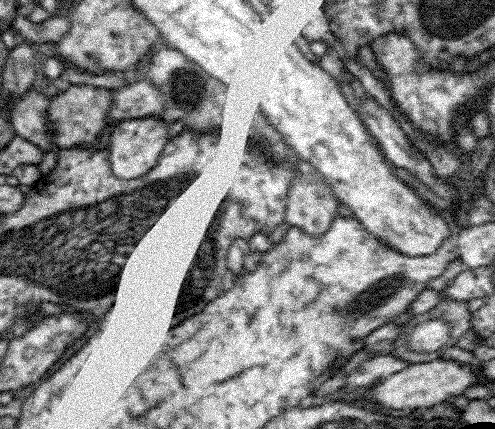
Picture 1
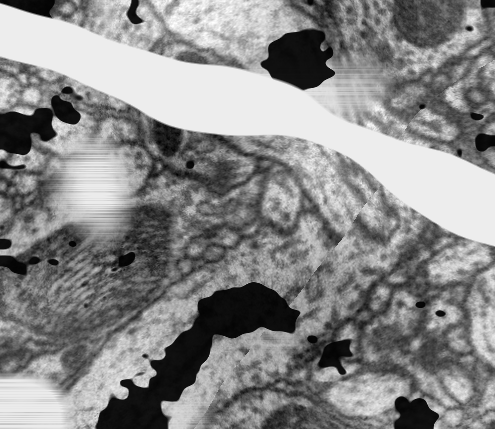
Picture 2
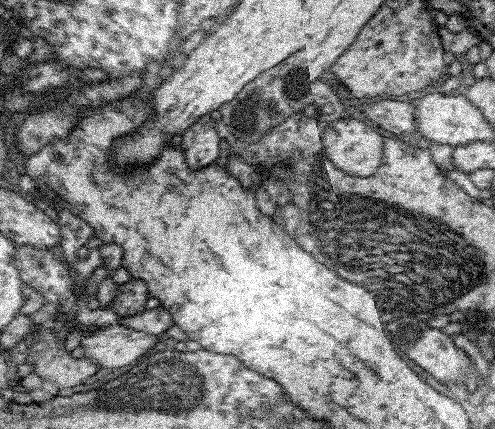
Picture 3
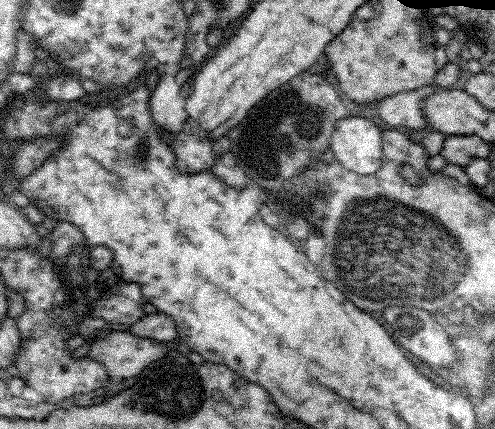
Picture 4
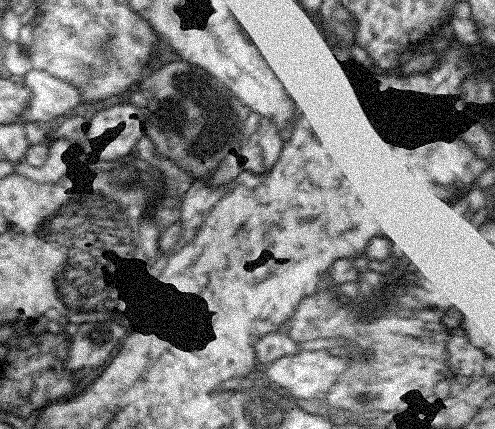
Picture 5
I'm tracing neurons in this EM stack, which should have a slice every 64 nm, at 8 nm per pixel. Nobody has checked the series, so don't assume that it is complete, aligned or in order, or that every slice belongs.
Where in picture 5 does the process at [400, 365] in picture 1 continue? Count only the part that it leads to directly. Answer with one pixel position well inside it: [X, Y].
[267, 350]

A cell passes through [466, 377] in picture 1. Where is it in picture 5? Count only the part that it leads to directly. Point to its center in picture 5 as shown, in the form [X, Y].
[305, 374]

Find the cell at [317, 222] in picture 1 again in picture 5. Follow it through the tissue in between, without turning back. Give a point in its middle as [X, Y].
[264, 148]

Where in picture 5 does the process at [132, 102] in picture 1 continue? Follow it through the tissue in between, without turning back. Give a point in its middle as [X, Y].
[51, 99]

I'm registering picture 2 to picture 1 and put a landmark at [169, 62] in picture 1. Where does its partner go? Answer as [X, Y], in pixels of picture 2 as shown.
[171, 49]

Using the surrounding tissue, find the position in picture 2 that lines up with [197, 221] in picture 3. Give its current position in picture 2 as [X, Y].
[282, 274]

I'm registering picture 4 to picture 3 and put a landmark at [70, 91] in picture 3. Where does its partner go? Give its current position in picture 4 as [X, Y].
[75, 108]

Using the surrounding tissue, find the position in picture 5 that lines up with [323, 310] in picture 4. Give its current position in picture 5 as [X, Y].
[156, 353]

